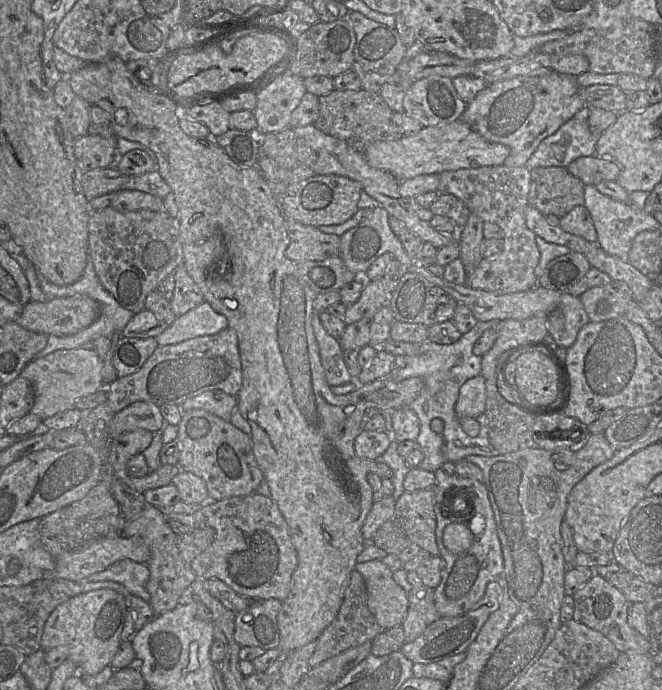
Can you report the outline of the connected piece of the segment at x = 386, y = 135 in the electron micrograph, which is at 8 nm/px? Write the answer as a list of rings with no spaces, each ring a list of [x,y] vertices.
[[[336,90],[319,97],[319,116],[315,126],[323,133],[345,141],[356,150],[363,150],[373,142],[397,140],[404,136],[394,123],[394,111],[375,92],[359,90]]]

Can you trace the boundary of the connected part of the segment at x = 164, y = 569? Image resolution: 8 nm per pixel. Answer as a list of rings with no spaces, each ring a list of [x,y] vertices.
[[[147,503],[144,509],[130,520],[127,520],[122,531],[122,537],[141,536],[150,549],[147,562],[150,575],[147,581],[147,591],[150,595],[149,604],[155,616],[174,609],[179,604],[179,598],[185,589],[196,579],[191,568],[192,560],[203,552],[214,540],[215,531],[212,528],[194,529],[193,534],[177,536],[165,519],[165,514],[152,504]]]

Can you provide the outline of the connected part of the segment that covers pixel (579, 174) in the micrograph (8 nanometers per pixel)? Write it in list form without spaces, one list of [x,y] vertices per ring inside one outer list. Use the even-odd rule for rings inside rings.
[[[596,154],[578,157],[567,169],[585,185],[593,186],[603,181],[616,181],[619,175],[619,165],[616,162]]]

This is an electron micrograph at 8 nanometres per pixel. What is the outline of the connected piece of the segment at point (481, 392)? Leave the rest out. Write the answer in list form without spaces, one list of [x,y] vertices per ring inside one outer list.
[[[482,375],[468,379],[459,389],[455,413],[459,419],[476,418],[483,414],[486,404],[486,386]]]

